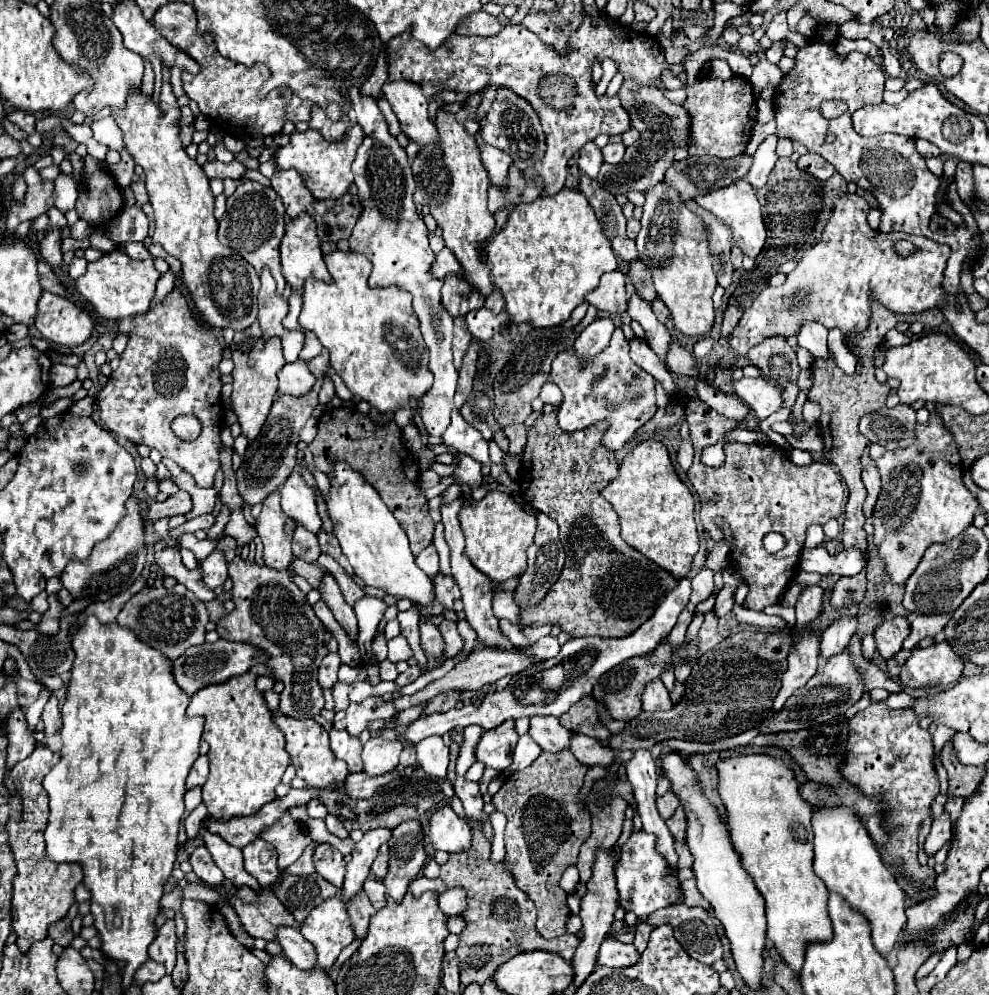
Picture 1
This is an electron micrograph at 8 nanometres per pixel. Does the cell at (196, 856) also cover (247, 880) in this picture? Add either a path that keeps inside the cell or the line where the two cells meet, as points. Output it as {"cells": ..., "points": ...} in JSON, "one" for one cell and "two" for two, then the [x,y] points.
{"cells":"two","points":[[204,846],[207,847],[209,853],[212,855],[215,865],[217,865],[217,867],[221,869],[226,879]]}

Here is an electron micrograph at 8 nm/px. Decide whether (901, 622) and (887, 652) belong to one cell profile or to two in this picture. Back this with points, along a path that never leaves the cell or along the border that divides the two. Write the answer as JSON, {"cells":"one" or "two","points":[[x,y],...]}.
{"cells":"one","points":[[901,634]]}

